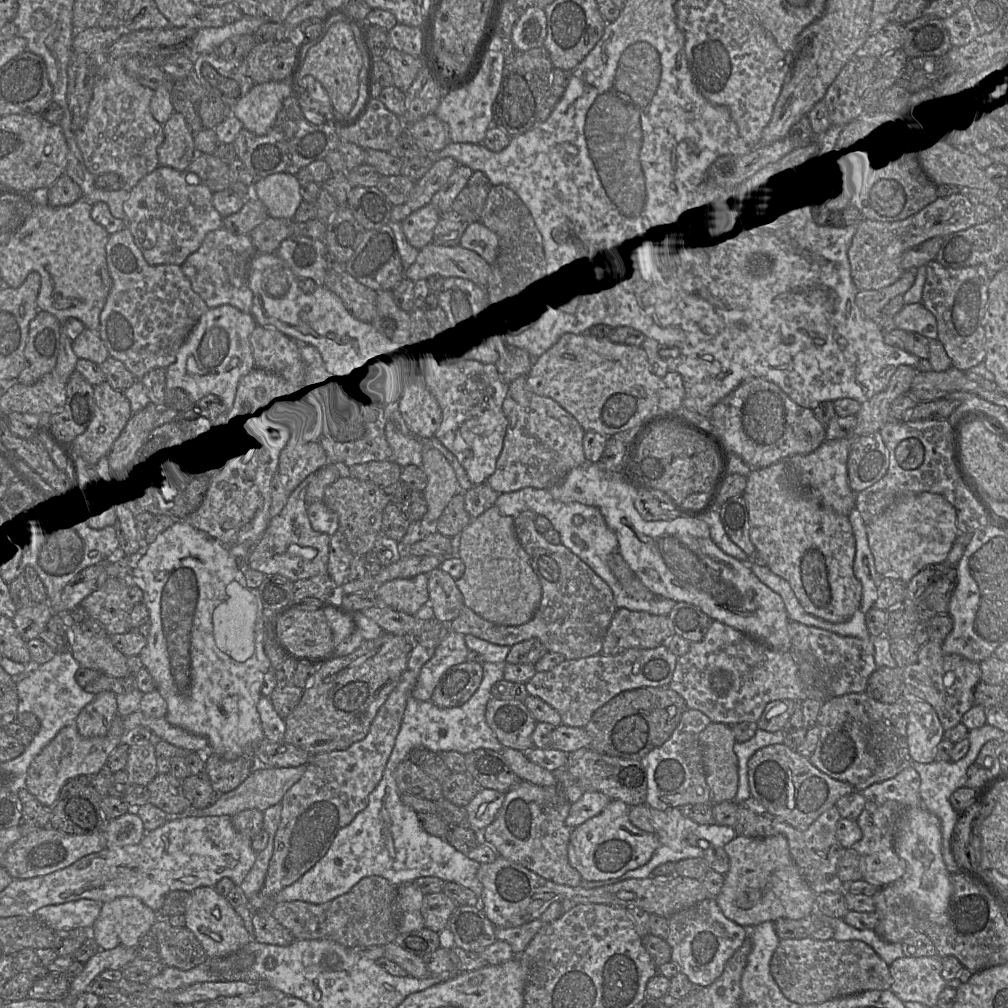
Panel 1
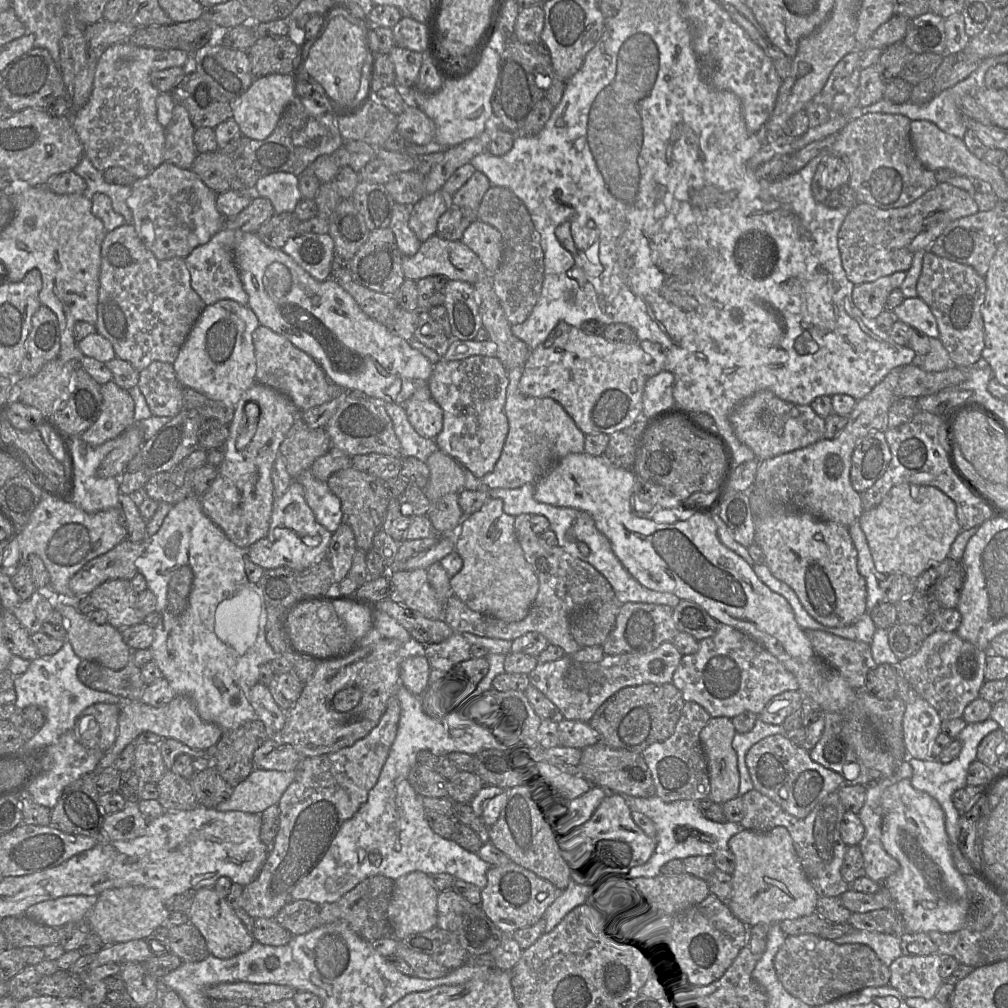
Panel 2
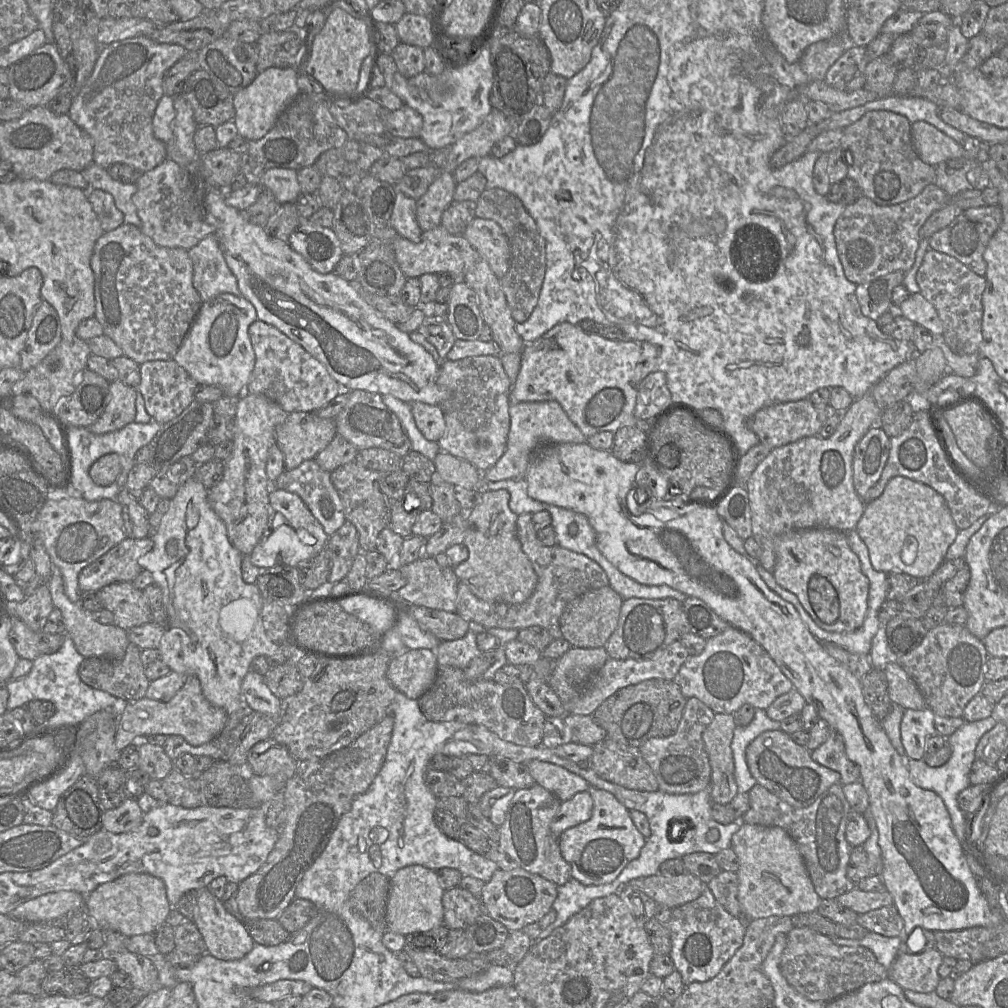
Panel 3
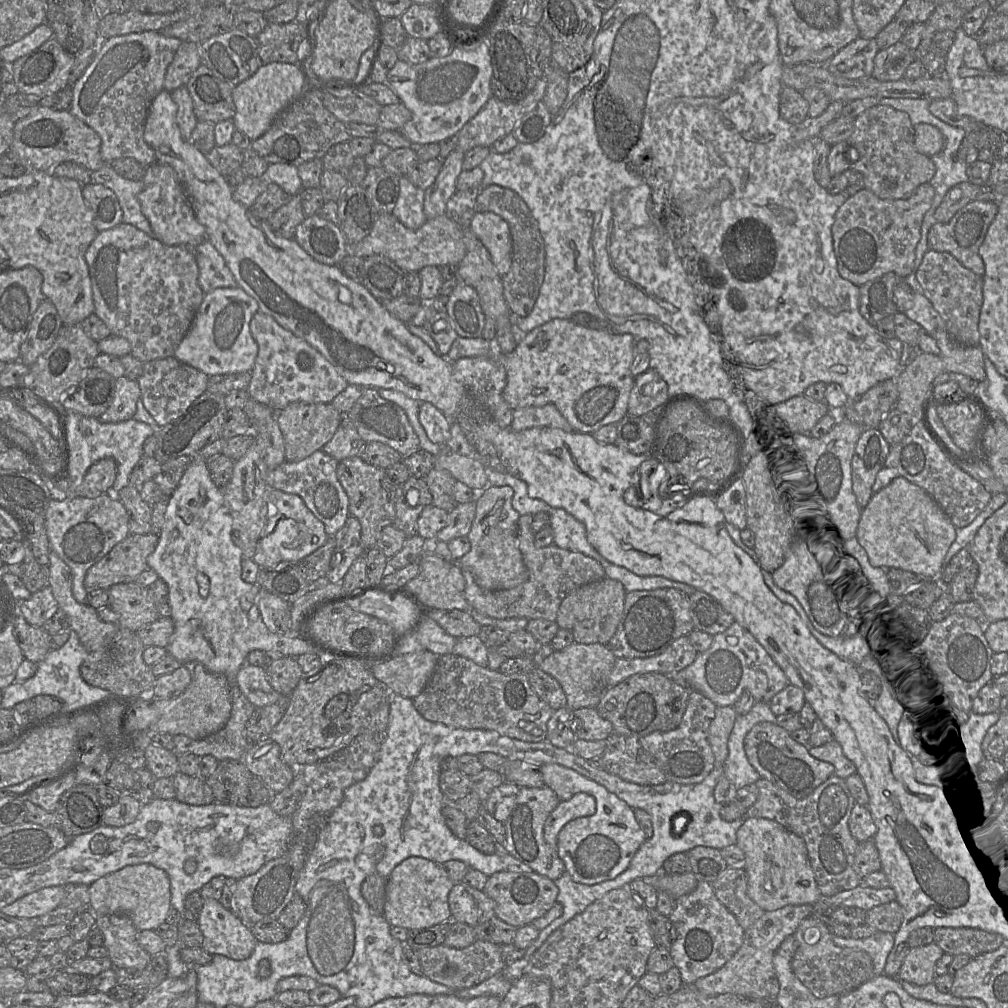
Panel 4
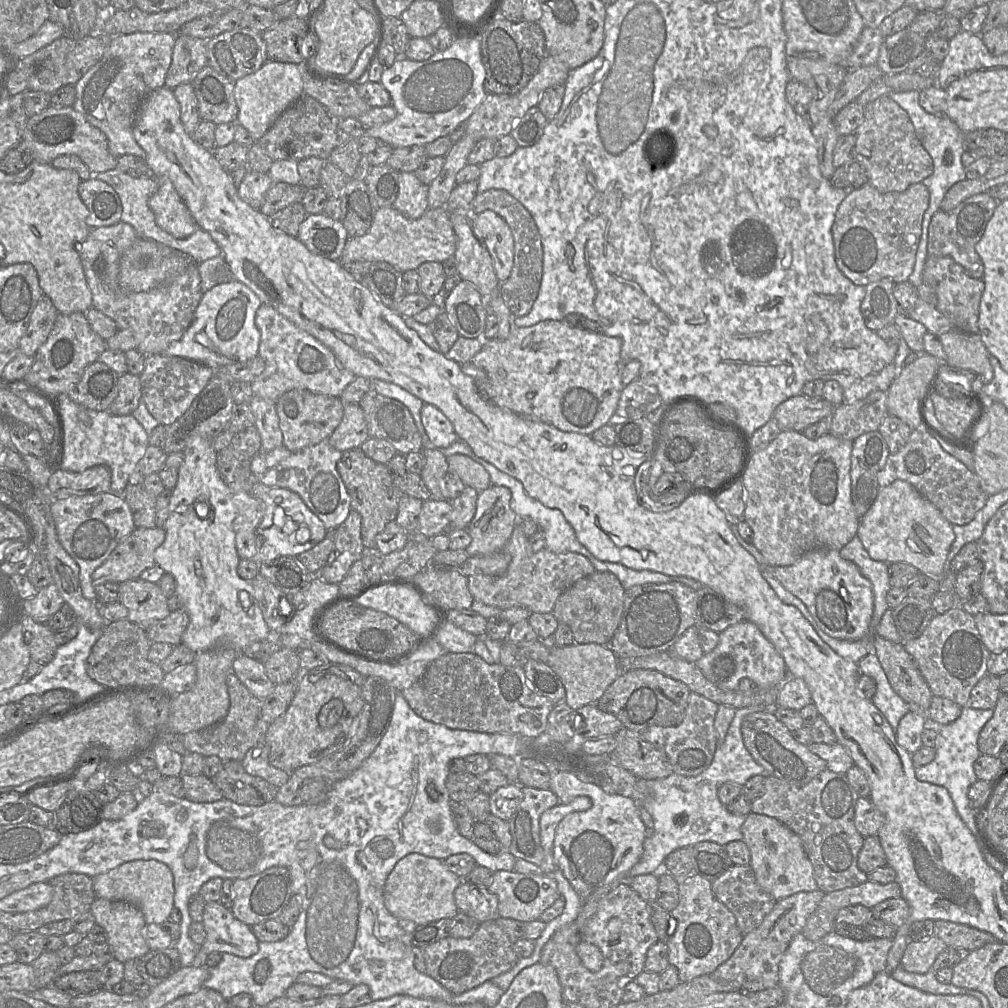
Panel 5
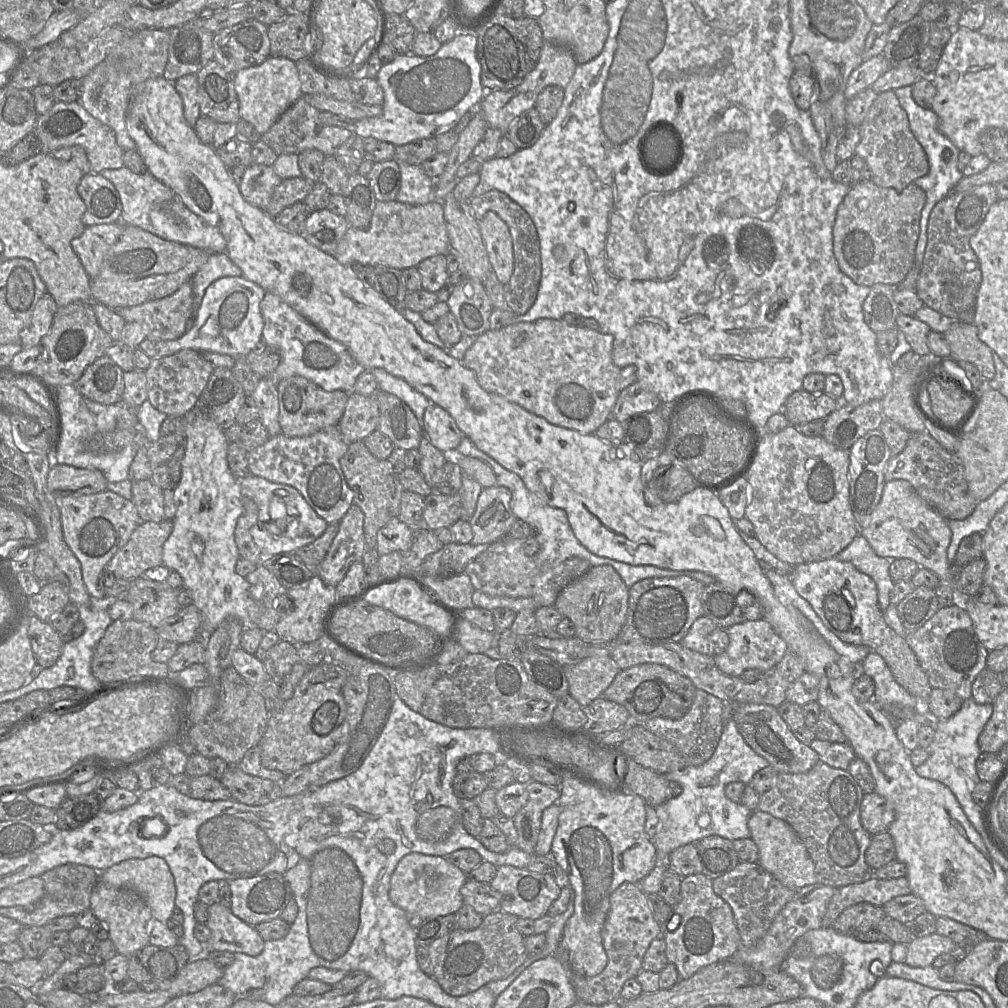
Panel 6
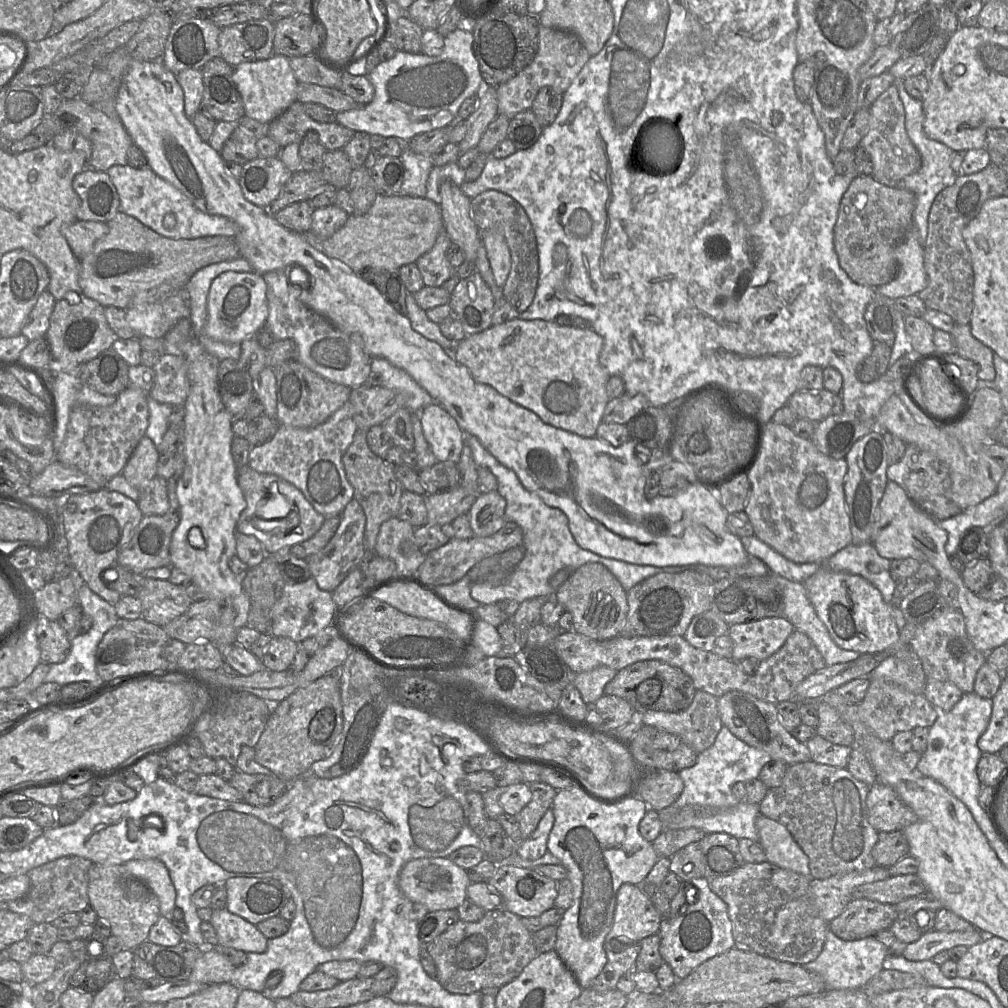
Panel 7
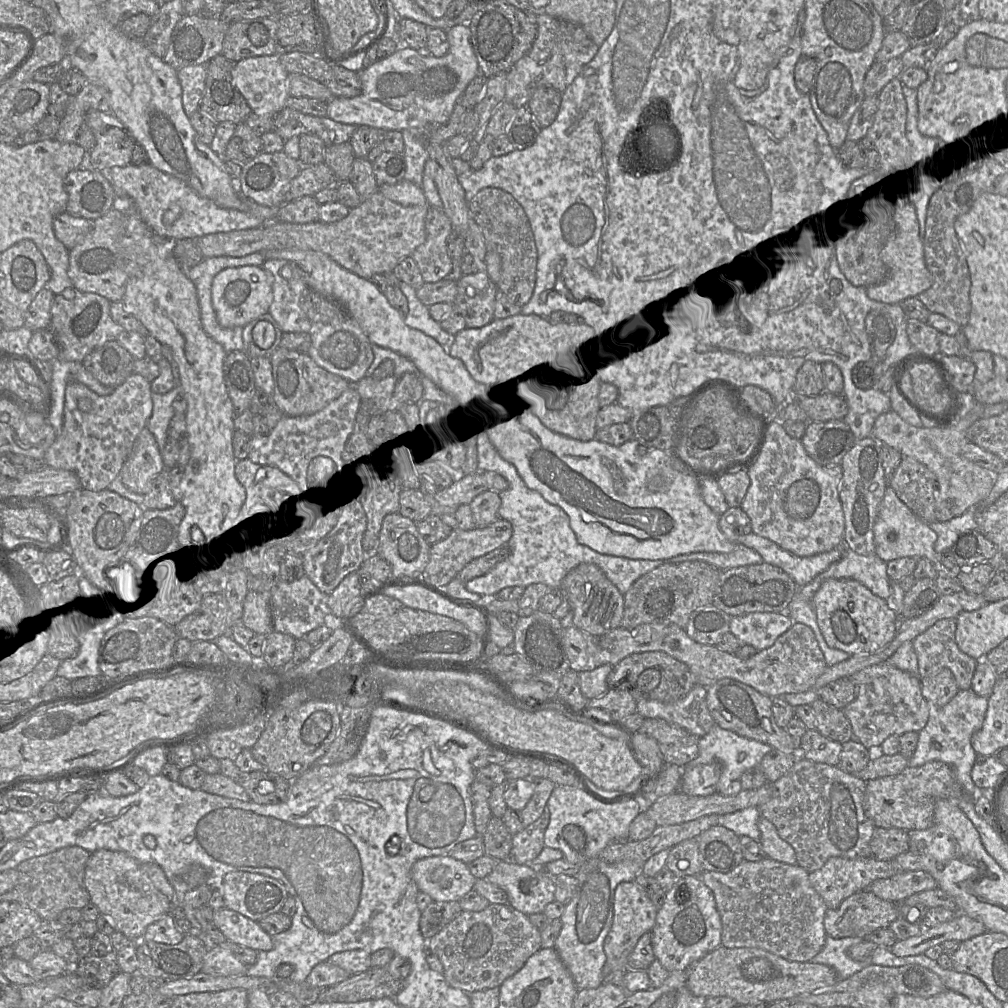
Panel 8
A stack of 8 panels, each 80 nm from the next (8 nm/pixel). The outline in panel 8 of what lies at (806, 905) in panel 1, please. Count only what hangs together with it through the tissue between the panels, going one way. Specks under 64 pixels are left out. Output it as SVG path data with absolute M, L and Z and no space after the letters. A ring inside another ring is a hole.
M761 816L758 821L758 828L761 833L760 843L767 858L790 865L797 864L793 847L779 836L772 822Z

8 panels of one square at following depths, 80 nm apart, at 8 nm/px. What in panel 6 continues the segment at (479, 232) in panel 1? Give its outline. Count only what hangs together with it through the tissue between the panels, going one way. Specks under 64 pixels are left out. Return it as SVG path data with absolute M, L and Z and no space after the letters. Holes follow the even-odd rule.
M487 212L479 221L491 266L502 285L509 282L514 268L513 244L509 228L495 213Z

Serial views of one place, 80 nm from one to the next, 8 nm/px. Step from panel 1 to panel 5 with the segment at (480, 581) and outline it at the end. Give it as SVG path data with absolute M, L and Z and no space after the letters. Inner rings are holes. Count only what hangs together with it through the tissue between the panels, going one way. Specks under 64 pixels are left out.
M493 486L479 492L476 512L468 526L471 542L465 549L470 557L486 555L482 561L482 571L491 576L503 575L511 562L511 556L503 549L518 524L518 517L510 507L512 492L505 486Z

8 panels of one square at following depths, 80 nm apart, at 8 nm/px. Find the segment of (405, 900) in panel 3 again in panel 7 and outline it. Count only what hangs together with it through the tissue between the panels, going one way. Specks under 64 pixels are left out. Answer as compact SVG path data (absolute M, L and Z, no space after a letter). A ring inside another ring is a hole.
M448 857L418 858L408 861L398 876L398 886L413 903L425 905L428 911L457 909L467 898L471 881L465 869L457 866Z

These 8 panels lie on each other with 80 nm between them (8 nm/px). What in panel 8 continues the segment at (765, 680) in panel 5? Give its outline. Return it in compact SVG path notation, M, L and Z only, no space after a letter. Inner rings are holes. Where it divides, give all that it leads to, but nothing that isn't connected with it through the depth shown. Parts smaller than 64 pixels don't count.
M750 613L732 617L730 631L742 645L751 645L762 651L770 648L793 624L787 613Z

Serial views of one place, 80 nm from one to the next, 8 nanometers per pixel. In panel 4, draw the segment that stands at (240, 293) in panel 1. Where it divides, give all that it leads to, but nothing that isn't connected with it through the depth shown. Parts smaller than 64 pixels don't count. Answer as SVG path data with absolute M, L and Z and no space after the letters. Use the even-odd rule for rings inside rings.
M206 239L193 250L199 269L198 282L205 294L217 288L238 287L223 256Z

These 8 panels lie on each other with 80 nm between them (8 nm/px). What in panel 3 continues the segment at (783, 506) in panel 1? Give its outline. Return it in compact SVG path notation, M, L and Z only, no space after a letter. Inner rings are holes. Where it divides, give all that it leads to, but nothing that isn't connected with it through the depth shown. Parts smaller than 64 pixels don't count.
M804 528L784 532L776 539L776 582L794 593L821 629L845 633L858 629L868 610L869 580L852 551L847 534L831 528Z

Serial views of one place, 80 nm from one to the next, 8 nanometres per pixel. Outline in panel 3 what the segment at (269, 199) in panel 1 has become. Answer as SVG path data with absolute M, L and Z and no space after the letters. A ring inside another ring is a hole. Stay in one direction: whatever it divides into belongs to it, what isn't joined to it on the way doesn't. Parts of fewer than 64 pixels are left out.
M271 168L264 171L259 186L270 191L280 205L293 203L302 193L297 171L287 168Z

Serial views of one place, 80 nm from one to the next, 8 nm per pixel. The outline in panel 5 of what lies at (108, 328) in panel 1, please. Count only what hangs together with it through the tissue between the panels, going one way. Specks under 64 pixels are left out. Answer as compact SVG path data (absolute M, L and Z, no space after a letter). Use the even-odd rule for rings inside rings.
M122 220L111 226L91 229L87 238L78 246L86 280L92 293L93 307L115 321L118 330L131 329L136 339L139 352L148 355L163 354L168 346L181 339L193 322L196 308L204 293L201 290L199 263L190 263L184 273L172 281L146 292L131 293L119 283L119 266L122 254L139 238L139 234L128 223Z

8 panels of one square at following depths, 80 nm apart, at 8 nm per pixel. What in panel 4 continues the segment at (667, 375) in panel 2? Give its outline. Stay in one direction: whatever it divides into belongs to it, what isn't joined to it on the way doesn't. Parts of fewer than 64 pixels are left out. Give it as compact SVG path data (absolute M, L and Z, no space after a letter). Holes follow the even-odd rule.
M648 369L634 379L630 391L627 416L640 417L666 406L670 401L667 385L653 370Z

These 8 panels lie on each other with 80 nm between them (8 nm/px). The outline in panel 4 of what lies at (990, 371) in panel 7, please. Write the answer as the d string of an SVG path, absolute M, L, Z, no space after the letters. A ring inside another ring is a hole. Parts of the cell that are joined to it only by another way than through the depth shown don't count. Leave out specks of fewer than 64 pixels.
M946 331L937 333L933 339L940 350L945 371L963 374L978 382L985 379L984 355L978 346L962 346L951 339Z

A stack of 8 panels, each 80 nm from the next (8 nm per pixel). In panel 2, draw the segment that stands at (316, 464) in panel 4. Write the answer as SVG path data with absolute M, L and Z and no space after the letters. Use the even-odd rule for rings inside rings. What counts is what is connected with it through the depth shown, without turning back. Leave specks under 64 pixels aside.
M310 469L302 472L295 480L302 485L307 505L317 522L333 533L342 522L341 503L326 481L315 478Z

